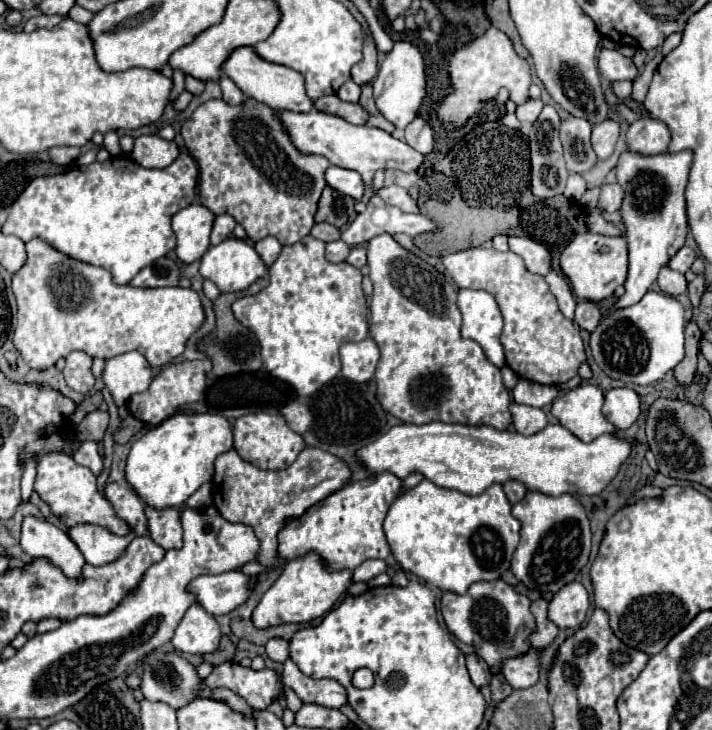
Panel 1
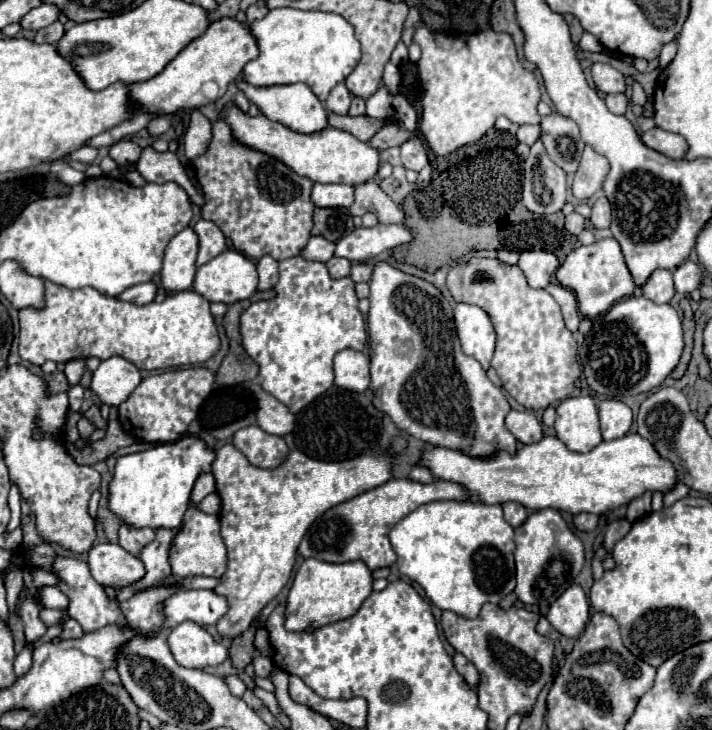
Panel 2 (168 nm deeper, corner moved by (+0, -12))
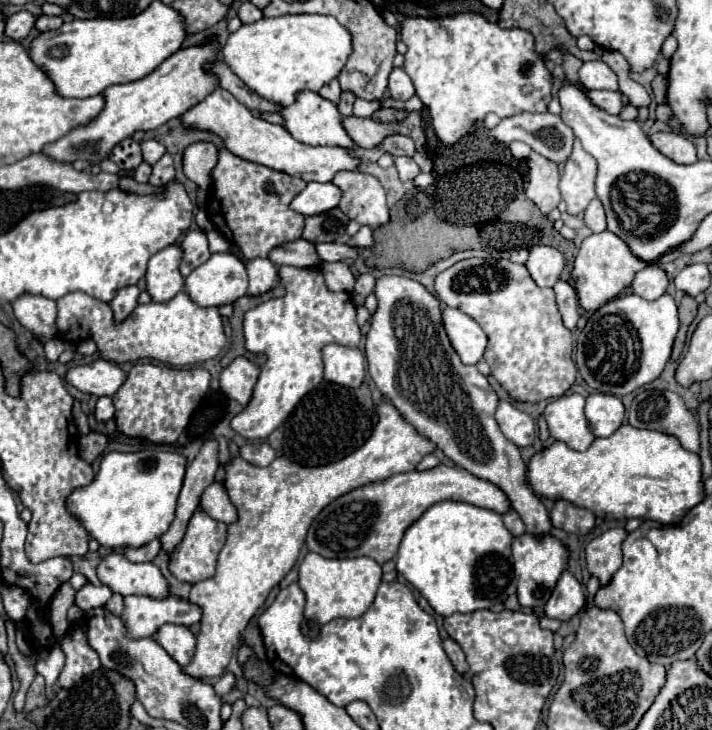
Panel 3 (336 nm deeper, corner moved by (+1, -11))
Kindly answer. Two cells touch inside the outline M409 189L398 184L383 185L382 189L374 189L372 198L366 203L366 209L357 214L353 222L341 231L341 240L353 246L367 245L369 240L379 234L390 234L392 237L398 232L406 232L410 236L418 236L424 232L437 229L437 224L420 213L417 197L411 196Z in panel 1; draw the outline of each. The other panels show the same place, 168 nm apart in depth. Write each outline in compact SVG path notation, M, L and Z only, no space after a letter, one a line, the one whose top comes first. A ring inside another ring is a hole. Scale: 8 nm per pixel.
M398 184L383 185L382 189L377 191L381 199L384 199L388 204L397 206L407 213L421 214L417 197L411 196L407 187Z
M374 189L364 212L357 214L353 222L341 231L341 240L351 247L366 246L369 240L379 234L386 233L393 237L398 232L406 232L410 236L418 236L436 230L436 225L422 214L407 213L388 204Z

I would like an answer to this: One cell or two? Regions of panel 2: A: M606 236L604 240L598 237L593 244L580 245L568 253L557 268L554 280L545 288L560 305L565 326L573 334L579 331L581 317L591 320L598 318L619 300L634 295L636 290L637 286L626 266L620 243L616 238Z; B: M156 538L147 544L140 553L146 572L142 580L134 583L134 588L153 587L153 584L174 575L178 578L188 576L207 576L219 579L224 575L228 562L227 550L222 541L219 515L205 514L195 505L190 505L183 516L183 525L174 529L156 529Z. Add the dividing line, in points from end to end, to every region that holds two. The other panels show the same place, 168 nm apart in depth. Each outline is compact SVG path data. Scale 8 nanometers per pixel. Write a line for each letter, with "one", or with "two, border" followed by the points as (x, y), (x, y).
A: two, border (554, 280), (573, 291), (576, 296), (578, 312), (581, 316)
B: two, border (182, 525), (169, 546), (168, 563), (172, 574)

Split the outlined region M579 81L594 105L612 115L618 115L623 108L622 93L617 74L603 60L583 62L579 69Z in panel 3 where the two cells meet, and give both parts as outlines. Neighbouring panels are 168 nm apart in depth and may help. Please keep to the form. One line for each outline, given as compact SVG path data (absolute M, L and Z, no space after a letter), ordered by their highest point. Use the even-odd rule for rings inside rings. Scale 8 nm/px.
M603 60L583 62L579 69L579 81L585 90L619 90L617 74Z
M588 90L587 95L593 101L594 105L612 115L618 115L623 106L625 106L622 103L622 93L620 93L620 90Z

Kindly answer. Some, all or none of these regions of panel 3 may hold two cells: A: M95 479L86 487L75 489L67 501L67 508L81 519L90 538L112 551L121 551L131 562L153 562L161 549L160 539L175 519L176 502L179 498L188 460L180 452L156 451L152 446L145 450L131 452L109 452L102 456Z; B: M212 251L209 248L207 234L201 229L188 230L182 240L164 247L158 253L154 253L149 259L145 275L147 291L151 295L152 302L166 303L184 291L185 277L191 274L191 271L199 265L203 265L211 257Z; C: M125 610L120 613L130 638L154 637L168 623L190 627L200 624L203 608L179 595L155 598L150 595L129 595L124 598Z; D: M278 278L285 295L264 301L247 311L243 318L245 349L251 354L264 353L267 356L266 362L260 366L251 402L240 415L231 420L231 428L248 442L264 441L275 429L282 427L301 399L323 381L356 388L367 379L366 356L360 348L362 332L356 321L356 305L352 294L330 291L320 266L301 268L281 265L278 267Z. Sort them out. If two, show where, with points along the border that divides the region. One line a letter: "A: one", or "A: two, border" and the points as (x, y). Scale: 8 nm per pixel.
A: two, border (157, 538), (153, 538), (139, 546), (124, 546), (119, 549)
B: two, border (179, 241), (183, 252), (179, 269), (184, 277)
C: one
D: two, border (359, 347), (350, 347), (338, 343), (327, 344), (321, 352), (324, 380)

